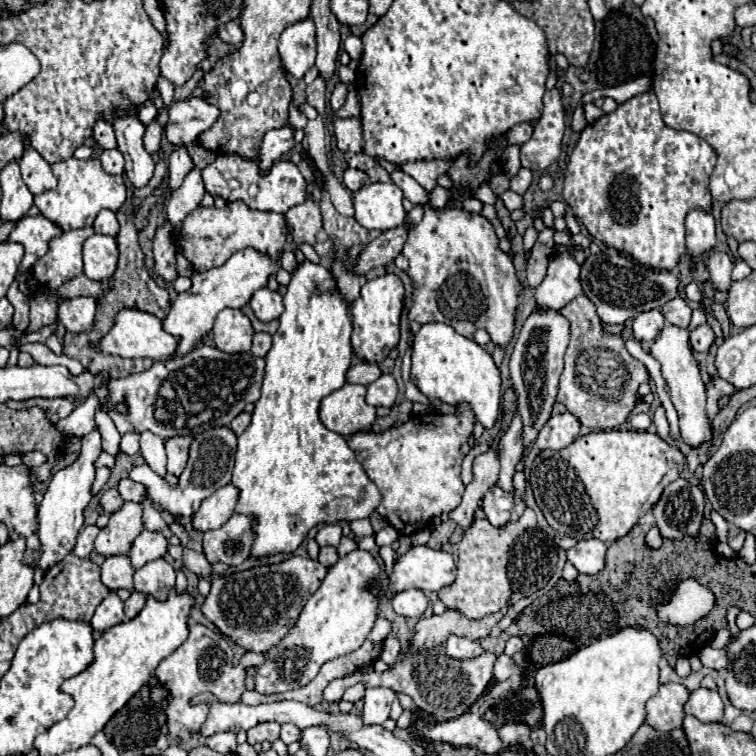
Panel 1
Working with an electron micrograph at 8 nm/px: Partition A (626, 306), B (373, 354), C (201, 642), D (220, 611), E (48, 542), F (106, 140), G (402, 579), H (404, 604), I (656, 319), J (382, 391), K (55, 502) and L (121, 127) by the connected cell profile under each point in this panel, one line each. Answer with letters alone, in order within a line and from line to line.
A
B
C
D
E K
F
G
H
I
J
L

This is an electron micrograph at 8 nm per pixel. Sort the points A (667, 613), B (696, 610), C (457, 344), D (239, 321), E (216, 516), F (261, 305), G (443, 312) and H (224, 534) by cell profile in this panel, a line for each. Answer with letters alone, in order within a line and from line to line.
A B
C
D
E
F
G
H

